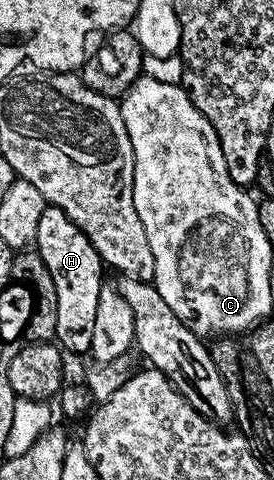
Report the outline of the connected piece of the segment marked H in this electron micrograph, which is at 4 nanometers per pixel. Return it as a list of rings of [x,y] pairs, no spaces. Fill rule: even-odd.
[[[50,205],[44,206],[43,212],[41,213],[41,221],[37,221],[37,233],[35,234],[33,247],[34,250],[38,251],[41,261],[45,261],[45,265],[49,269],[49,277],[53,277],[53,285],[57,285],[57,329],[55,330],[55,339],[57,340],[58,346],[62,348],[64,352],[70,353],[70,351],[72,351],[75,355],[81,354],[82,351],[83,354],[90,352],[91,342],[93,341],[93,320],[97,317],[97,297],[101,293],[101,289],[105,282],[105,276],[102,275],[102,271],[105,271],[103,260],[99,258],[97,249],[93,249],[89,237],[85,237],[83,230],[61,209],[57,209]]]

